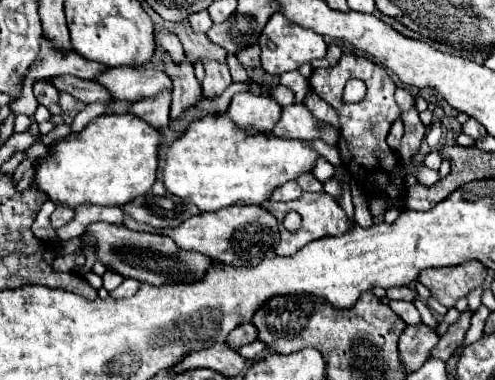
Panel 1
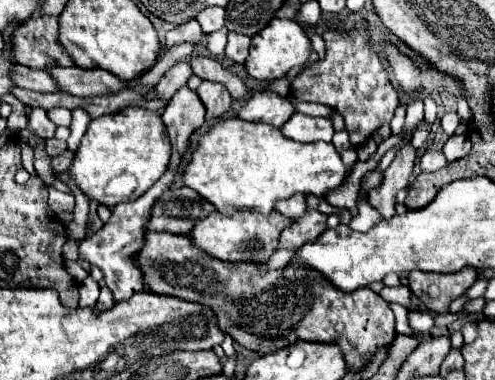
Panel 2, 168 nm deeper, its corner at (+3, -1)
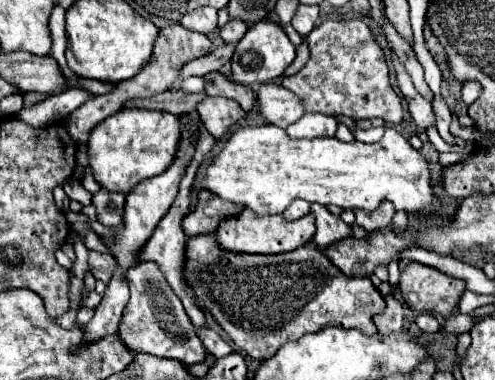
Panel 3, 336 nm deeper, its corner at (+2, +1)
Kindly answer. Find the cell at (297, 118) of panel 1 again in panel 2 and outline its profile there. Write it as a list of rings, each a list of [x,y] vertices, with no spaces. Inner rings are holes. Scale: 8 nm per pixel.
[[[295,112],[281,128],[283,136],[293,138],[297,142],[331,142],[333,140],[333,126],[329,118],[313,118]]]

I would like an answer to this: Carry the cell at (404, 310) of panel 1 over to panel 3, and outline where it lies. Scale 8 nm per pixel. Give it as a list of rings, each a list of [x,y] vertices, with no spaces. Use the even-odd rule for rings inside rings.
[[[420,314],[420,316],[416,318],[416,324],[418,324],[420,330],[426,332],[426,334],[434,334],[434,332],[440,330],[440,324],[438,324],[438,320],[436,320],[432,314]]]

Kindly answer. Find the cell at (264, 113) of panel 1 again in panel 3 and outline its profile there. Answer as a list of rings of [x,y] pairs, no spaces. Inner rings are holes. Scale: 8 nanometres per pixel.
[[[262,84],[258,90],[258,106],[262,116],[280,128],[296,122],[304,114],[302,100],[280,84]]]

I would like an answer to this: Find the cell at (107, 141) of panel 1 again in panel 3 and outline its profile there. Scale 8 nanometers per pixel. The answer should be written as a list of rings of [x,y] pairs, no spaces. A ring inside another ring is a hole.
[[[122,108],[100,122],[88,140],[90,168],[100,186],[112,192],[128,192],[136,182],[152,178],[168,170],[174,162],[182,140],[182,126],[178,116],[144,108]]]

